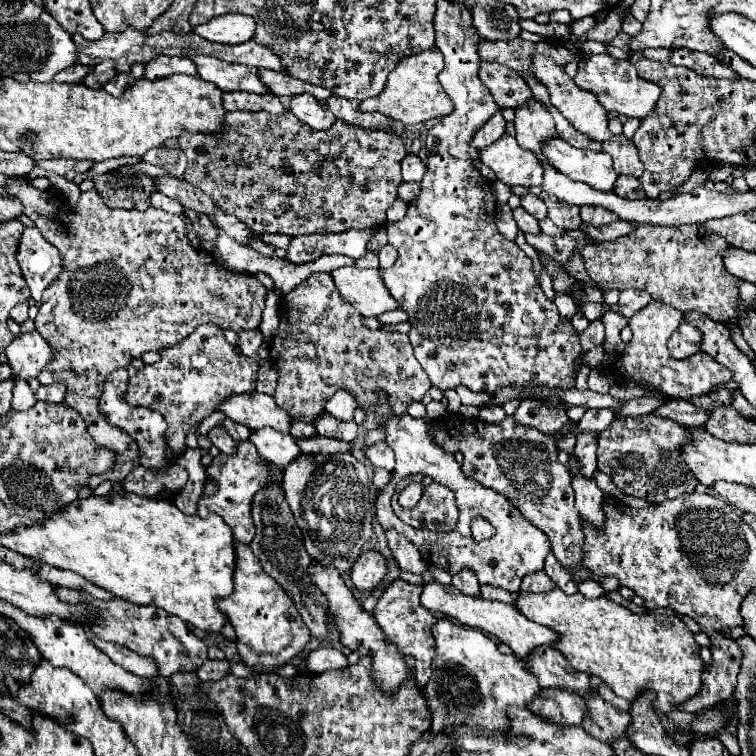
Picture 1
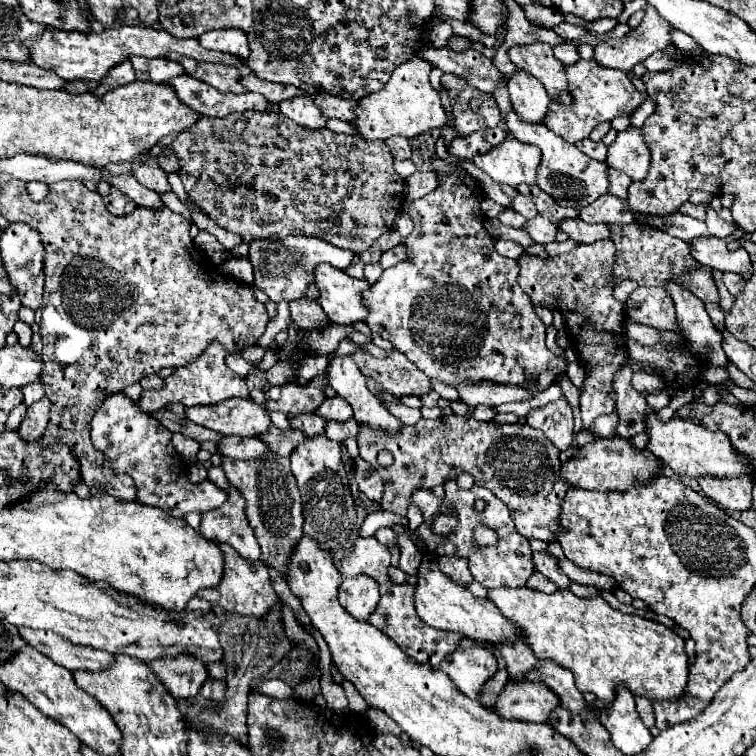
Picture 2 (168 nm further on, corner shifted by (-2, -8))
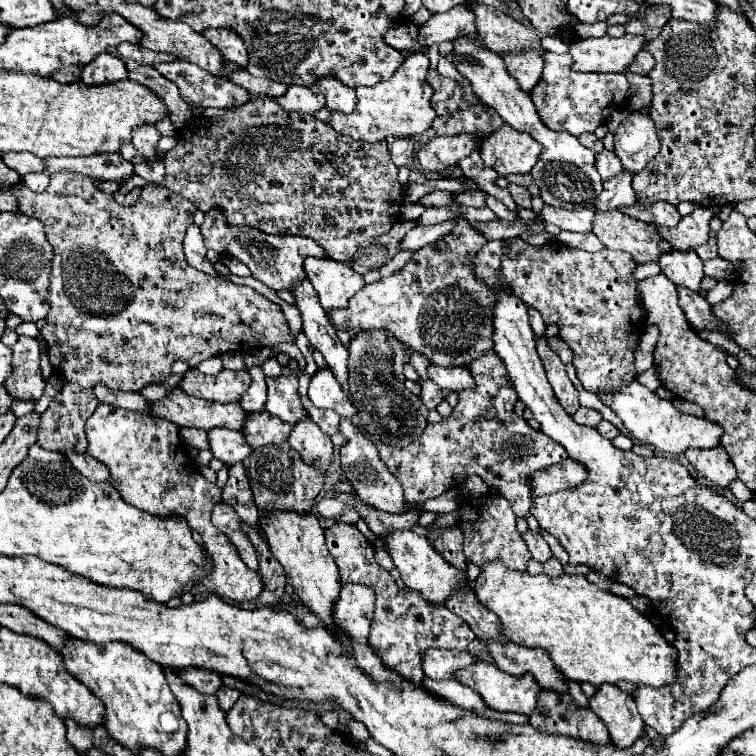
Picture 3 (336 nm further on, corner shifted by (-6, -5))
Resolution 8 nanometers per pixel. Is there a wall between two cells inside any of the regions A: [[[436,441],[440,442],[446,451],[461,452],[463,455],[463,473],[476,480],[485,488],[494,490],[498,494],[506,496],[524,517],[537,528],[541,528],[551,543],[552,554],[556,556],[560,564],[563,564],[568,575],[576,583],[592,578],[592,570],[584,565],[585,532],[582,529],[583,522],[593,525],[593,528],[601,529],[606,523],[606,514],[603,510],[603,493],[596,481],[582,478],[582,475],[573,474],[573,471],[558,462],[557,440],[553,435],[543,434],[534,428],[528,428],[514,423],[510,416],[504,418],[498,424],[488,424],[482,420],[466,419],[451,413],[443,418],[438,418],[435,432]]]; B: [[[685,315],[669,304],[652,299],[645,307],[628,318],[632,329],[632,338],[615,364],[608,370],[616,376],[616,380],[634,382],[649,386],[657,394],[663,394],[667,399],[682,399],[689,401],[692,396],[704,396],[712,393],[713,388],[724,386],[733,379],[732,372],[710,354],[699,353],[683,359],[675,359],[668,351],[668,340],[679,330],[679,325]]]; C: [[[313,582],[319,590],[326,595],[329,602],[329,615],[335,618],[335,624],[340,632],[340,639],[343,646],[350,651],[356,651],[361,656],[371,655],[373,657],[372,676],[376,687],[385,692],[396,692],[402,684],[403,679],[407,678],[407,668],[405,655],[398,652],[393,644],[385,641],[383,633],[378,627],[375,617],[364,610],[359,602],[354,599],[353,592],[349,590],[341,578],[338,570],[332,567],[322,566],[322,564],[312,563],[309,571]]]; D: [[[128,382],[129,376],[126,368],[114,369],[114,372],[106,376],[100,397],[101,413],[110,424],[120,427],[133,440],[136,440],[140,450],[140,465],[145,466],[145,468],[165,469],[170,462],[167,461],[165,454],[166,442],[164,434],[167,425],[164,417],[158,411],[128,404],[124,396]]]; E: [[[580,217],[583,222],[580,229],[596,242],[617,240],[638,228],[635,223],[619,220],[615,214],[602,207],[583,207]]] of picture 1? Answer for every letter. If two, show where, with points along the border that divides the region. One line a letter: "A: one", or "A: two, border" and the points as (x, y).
A: two, border (573, 474), (570, 482), (574, 492), (574, 509), (583, 521)
B: one
C: one
D: one
E: two, border (618, 220), (600, 227), (589, 226), (583, 223)

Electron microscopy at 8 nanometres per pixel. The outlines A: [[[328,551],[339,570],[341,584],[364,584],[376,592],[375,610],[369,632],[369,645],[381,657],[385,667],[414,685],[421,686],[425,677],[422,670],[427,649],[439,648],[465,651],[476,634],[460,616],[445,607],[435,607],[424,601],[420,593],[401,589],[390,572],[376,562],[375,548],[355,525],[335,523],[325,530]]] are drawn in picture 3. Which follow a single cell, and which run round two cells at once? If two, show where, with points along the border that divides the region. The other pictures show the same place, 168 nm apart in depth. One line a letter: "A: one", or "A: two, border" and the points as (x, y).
A: one

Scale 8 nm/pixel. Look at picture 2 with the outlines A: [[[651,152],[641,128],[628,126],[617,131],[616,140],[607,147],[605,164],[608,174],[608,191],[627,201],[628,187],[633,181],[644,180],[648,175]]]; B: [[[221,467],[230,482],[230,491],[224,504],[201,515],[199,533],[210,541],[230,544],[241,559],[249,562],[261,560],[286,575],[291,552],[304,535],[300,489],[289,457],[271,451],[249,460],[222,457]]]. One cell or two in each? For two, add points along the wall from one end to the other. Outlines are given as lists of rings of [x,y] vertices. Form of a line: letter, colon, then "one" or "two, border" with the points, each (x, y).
A: two, border (609, 167), (620, 169), (632, 181)
B: two, border (231, 486), (243, 497), (244, 515), (260, 548), (261, 559)

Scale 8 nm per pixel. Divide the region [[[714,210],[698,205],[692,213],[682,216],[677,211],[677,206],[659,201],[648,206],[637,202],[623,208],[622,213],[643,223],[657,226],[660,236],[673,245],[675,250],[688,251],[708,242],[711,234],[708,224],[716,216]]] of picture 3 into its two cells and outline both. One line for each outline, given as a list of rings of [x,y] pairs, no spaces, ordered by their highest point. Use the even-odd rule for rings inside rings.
[[[663,201],[648,206],[640,205],[640,203],[637,202],[632,206],[623,208],[622,213],[643,223],[667,228],[676,226],[683,217],[681,213],[677,211],[677,206],[669,205]]]
[[[696,206],[692,213],[683,216],[674,227],[657,226],[660,236],[678,251],[695,250],[709,240],[710,220],[716,216],[713,208]]]

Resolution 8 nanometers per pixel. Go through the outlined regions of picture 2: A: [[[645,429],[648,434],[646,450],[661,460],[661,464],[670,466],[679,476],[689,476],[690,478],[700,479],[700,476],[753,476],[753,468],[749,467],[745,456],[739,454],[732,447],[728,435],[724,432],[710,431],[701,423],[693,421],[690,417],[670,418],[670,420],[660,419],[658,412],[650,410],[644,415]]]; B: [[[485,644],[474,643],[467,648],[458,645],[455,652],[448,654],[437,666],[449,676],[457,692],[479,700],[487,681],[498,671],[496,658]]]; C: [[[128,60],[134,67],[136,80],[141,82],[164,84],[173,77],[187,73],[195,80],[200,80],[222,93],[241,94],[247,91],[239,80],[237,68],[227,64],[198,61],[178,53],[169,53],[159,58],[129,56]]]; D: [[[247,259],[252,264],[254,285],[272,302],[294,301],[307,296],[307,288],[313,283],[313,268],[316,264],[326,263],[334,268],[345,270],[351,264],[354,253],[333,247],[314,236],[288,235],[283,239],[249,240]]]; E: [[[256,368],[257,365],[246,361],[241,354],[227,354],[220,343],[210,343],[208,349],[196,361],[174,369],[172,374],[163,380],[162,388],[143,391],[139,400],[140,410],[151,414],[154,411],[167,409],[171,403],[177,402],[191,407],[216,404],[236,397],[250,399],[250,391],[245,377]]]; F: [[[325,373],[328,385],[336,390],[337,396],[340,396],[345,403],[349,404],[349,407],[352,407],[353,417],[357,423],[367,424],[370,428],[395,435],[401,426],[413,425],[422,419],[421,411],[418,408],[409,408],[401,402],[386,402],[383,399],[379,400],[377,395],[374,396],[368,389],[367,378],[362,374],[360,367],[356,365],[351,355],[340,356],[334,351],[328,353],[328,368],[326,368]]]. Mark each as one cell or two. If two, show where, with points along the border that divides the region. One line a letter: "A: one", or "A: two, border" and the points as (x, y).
A: one
B: one
C: two, border (164, 57), (177, 61), (185, 72)
D: one
E: two, border (227, 354), (224, 358), (224, 363), (232, 371), (244, 378)
F: two, border (379, 400), (391, 413), (403, 424)

